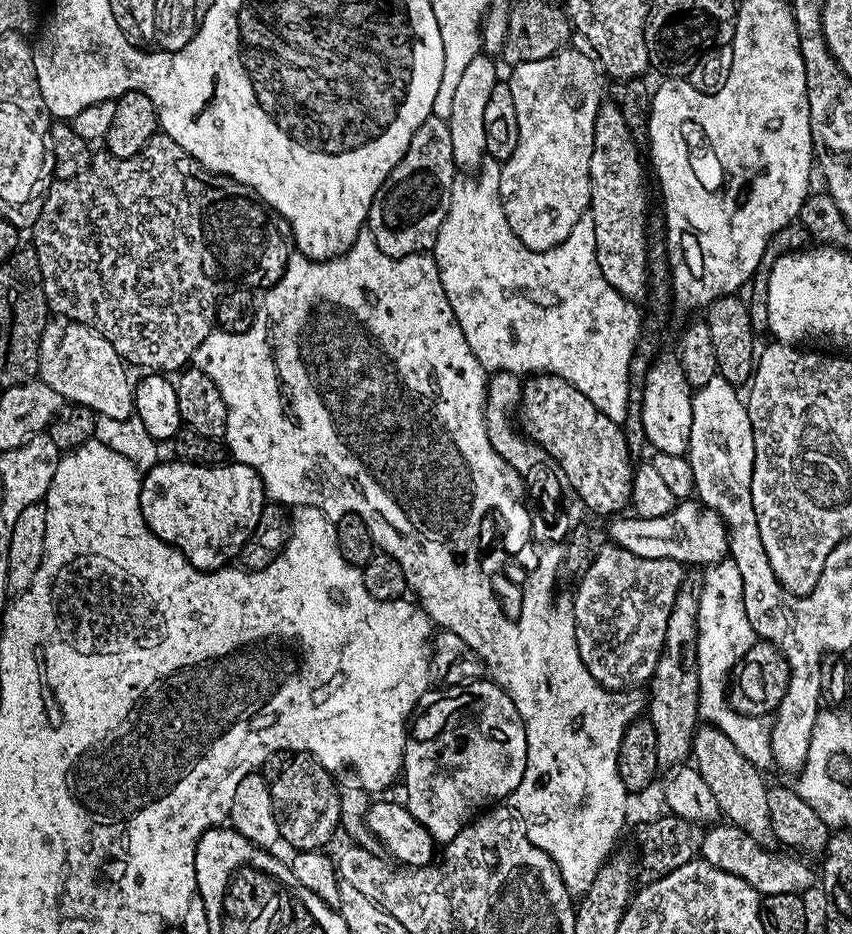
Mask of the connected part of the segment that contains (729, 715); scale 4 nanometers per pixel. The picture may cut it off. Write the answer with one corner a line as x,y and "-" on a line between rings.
730,558
707,565
703,572
704,589
698,592
696,605
696,661
700,664
700,707
698,712
703,719
704,716
708,719
705,721
711,727
722,730
722,734
726,734
726,738
730,738
730,742
734,742
734,746
738,746
738,750
750,763
764,766
764,763
769,763
772,760
772,742
765,725
764,728
760,725
763,724
761,717
744,716
740,712
735,712
726,695
726,685
729,683
728,671
731,668
733,671
739,665
746,654
746,650
750,650
750,646
756,643
758,639
756,631
752,628
750,618
746,618
746,606
742,594
742,574
738,574
738,566

